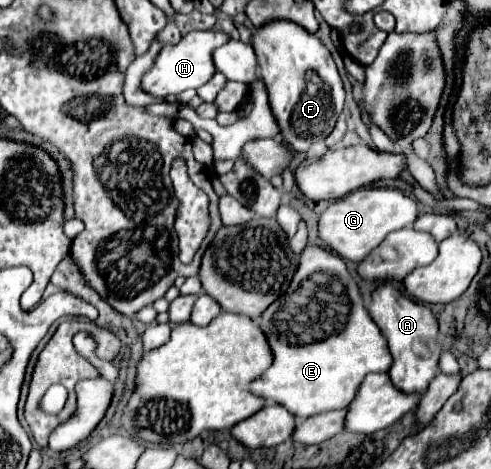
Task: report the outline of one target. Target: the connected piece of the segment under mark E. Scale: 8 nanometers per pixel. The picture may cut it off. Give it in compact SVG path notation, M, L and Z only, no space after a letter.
M306 247L302 251L300 265L290 281L290 289L262 313L258 327L262 329L262 333L266 333L274 363L262 377L250 383L250 391L262 399L280 403L300 419L324 411L344 409L354 399L358 383L362 383L368 373L384 373L392 365L386 341L380 329L372 323L372 317L362 303L358 285L346 269L346 263L338 255L322 247Z

